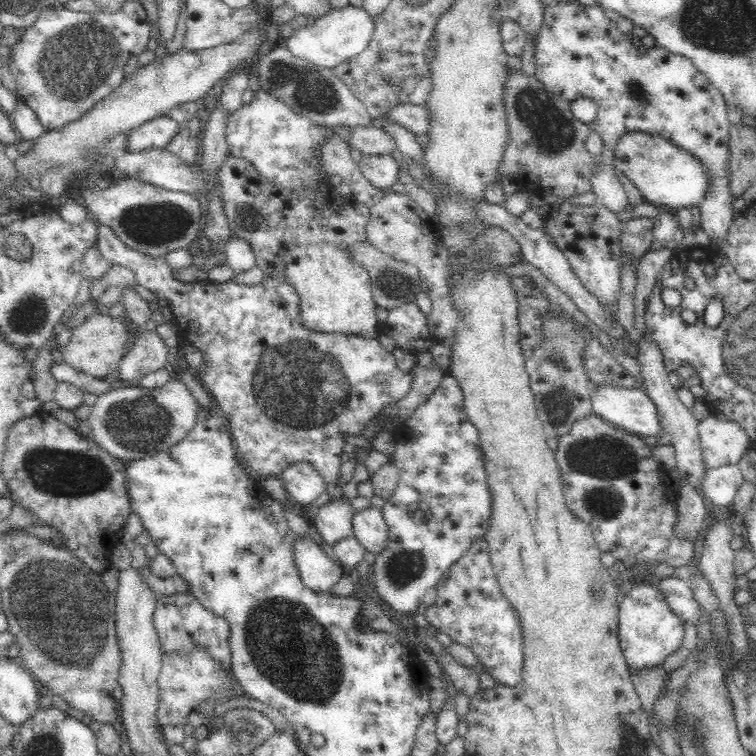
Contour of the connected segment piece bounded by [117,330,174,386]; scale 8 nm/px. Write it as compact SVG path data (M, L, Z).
M143 330L140 338L135 340L132 346L122 357L117 372L120 380L129 386L138 386L146 374L164 368L174 355L155 331Z

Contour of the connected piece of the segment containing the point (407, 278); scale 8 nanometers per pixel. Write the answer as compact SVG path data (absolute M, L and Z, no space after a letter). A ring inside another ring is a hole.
M368 240L362 244L353 244L347 250L351 254L351 260L357 262L368 273L372 297L374 297L377 306L389 311L392 308L412 304L416 301L418 293L422 290L420 273L414 264L392 258L372 246Z

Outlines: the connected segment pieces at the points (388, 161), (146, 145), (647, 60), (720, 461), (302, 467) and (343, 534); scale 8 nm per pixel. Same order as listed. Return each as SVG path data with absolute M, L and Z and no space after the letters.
M362 154L357 165L361 173L379 189L390 189L398 180L398 165L392 155Z
M169 115L147 120L129 132L125 151L164 149L168 142L176 136L178 128L178 123Z
M578 1L572 2L556 2L550 4L543 8L543 23L539 28L539 34L536 38L537 43L535 44L535 58L536 58L536 69L535 75L540 80L541 84L546 87L550 92L553 92L557 96L560 96L563 100L571 103L578 98L590 98L597 107L597 116L598 119L595 124L591 124L591 130L594 130L600 134L606 148L613 150L618 144L620 136L624 136L626 132L642 131L646 134L652 136L660 136L666 139L670 143L676 144L676 146L688 151L691 155L696 155L696 158L700 159L700 163L704 163L708 175L710 175L710 188L708 188L708 194L700 200L698 207L700 210L700 225L703 231L709 236L711 242L715 242L715 247L717 249L722 249L722 246L726 242L726 234L728 234L728 228L732 224L733 217L736 216L736 213L733 211L731 206L731 192L728 184L728 171L727 171L727 154L728 150L728 141L729 141L729 128L730 123L727 117L728 105L724 103L724 97L720 94L719 90L716 90L708 82L708 79L695 67L695 64L692 64L692 61L684 56L672 52L668 52L665 48L661 46L654 45L650 48L640 48L634 46L631 39L632 36L629 34L624 34L616 27L616 23L608 19L604 15L604 8L602 8L598 3L595 2L595 5L584 6Z
M714 414L698 422L697 432L708 470L727 464L737 465L748 449L753 448L740 423L719 420Z
M295 462L284 468L280 480L290 496L298 504L310 504L326 492L326 485L320 473L307 462Z
M345 496L329 500L314 510L314 526L322 536L324 546L332 547L338 540L353 536L352 519L355 511Z

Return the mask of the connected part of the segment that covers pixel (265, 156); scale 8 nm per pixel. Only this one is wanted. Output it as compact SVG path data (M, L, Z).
M262 89L255 92L253 100L248 106L243 105L227 118L225 130L229 154L247 160L268 182L280 188L289 188L294 192L312 188L320 182L328 182L329 176L324 171L320 171L318 160L320 160L322 153L318 151L316 146L322 144L322 142L325 146L334 134L337 134L346 143L350 142L350 126L339 124L331 127L312 123L312 120L296 114L280 99L276 99L268 91Z

